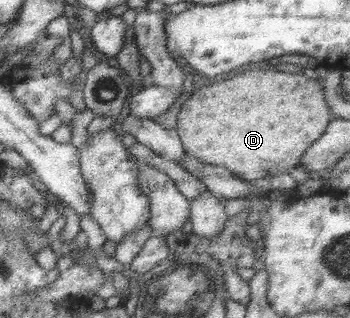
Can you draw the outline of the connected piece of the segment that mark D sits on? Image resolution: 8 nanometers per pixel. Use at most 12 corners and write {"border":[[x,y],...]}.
{"border":[[249,69],[178,114],[189,155],[289,173],[329,122],[318,80]]}

